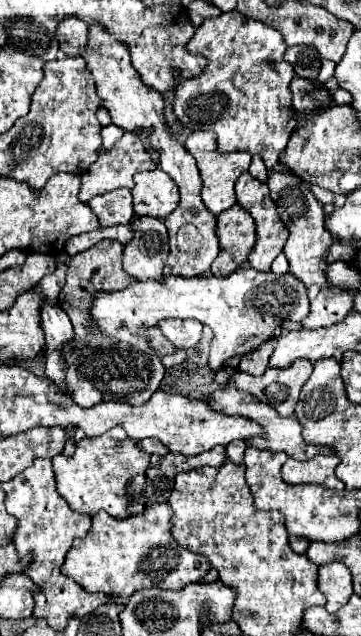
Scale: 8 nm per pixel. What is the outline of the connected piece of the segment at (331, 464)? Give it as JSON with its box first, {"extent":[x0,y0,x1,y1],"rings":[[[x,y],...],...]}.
{"extent":[282,456,344,490],"rings":[[[314,456],[310,460],[292,460],[288,458],[282,466],[282,478],[286,484],[320,484],[330,490],[344,490],[342,482],[334,476],[338,466],[338,456]]]}

